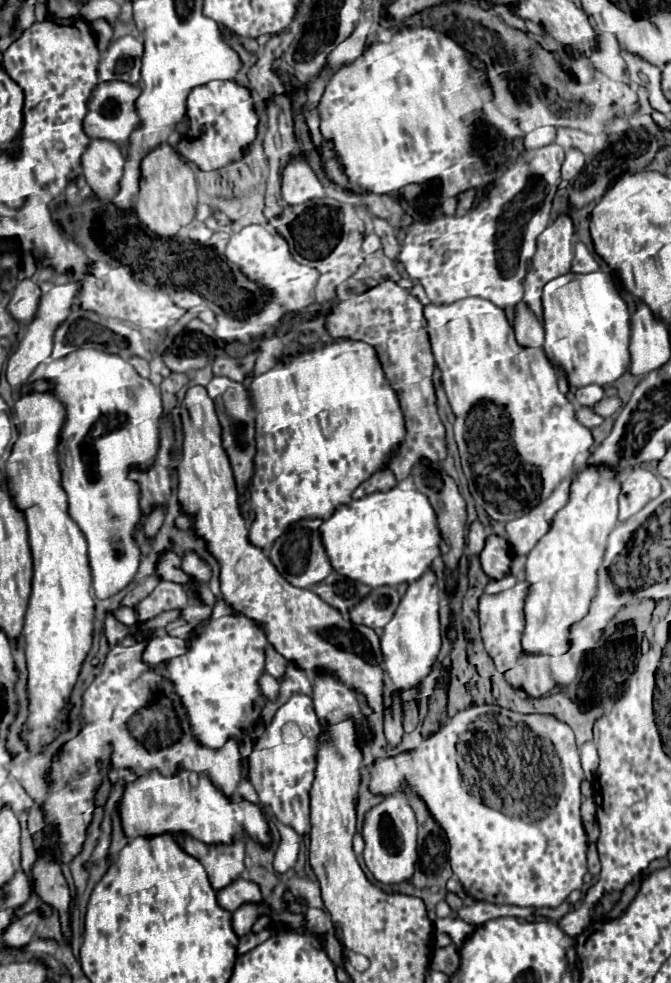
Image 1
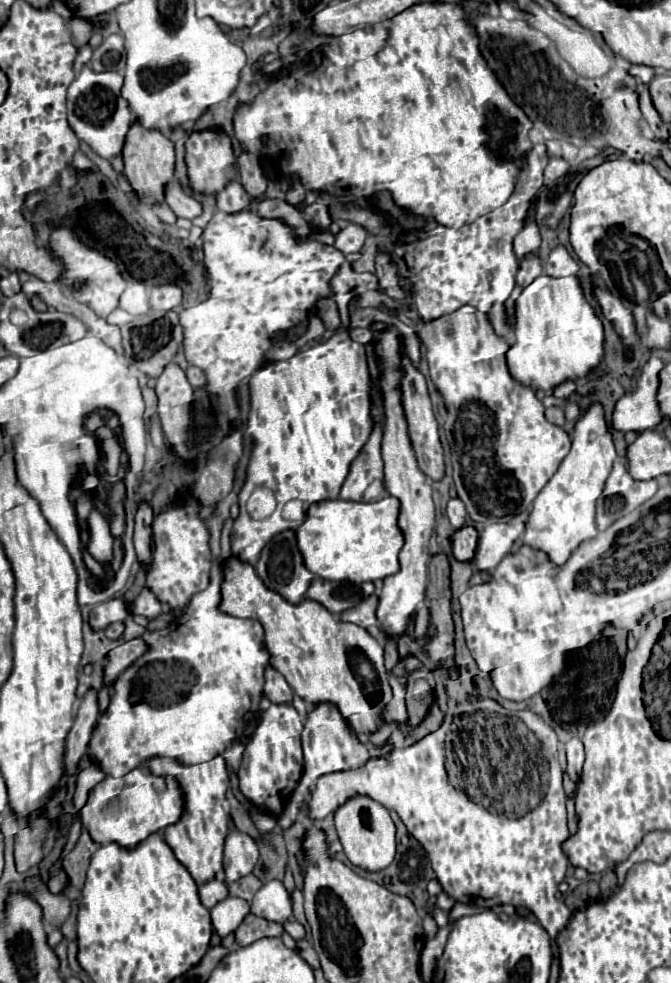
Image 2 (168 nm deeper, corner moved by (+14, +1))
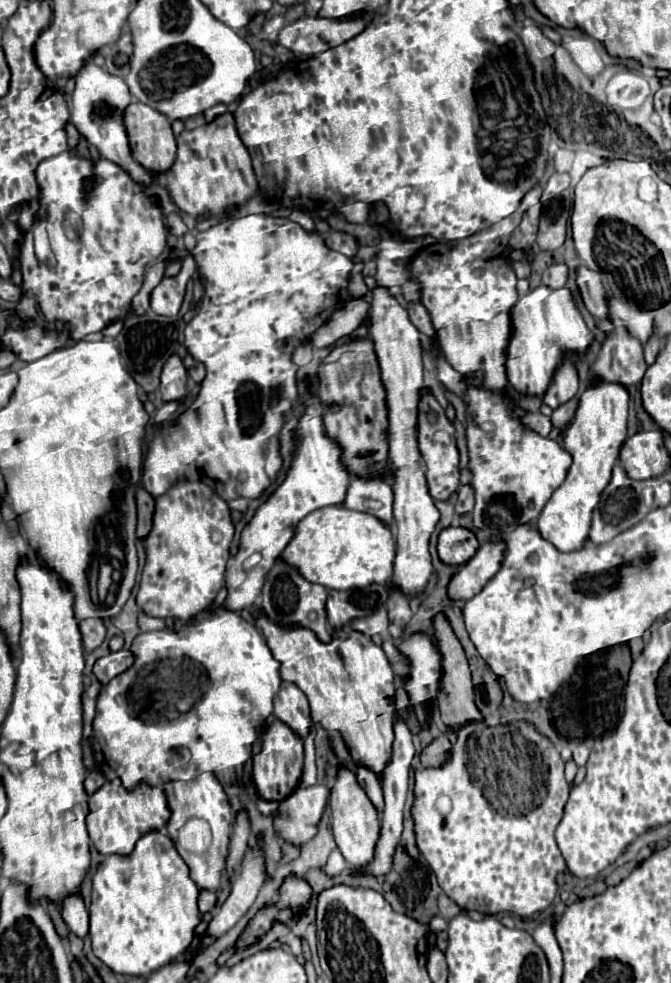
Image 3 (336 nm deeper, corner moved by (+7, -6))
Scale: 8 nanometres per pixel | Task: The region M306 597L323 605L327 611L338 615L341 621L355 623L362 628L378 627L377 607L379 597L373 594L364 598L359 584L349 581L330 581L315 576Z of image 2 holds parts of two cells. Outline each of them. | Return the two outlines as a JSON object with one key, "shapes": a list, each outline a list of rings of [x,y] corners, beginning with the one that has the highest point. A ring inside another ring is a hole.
{"shapes":[[[[315,576],[306,597],[323,605],[327,611],[338,615],[357,606],[364,599],[359,584],[349,581],[330,581]]],[[[373,594],[364,598],[357,606],[352,607],[350,610],[338,614],[341,621],[355,623],[362,628],[372,629],[378,627],[377,624],[377,607],[379,605],[379,597]]]]}

